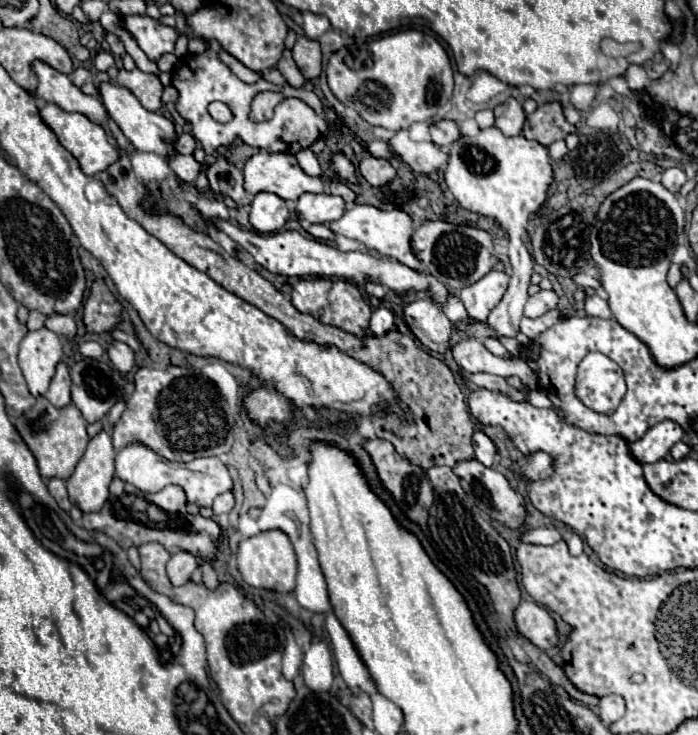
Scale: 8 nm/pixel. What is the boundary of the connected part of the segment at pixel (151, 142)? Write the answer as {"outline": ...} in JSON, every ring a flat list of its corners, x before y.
{"outline":[[105,82,105,84,101,84,99,92,103,96,103,104,105,104,109,116,119,124,119,128,123,130,123,134,129,138,129,142,139,152,153,152,153,154,157,154,161,158,171,158,175,154,173,144,177,142,177,132,175,132,175,126,173,126,173,122,169,118,165,118,159,112,145,110,141,106,141,102,127,88,123,88,123,86]]}

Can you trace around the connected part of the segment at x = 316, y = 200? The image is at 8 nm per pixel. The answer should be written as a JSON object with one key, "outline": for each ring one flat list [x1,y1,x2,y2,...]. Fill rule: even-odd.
{"outline":[[303,194,297,200,295,212,309,224,329,224,343,216,345,202,333,194]]}

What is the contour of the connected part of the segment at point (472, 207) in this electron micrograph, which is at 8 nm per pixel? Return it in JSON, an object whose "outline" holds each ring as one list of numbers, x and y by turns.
{"outline":[[485,128,481,130,477,136,469,138,469,136,463,136,459,138,457,142,453,142,451,146,451,152,449,152,449,164,445,168,445,182,451,190,451,194,455,196,455,200,467,208,469,212,475,212,475,214,483,214,483,216,493,216,501,228,509,234,509,260,511,260,511,282,509,282,509,288,505,292,505,296,501,298,501,302,491,310,489,318,485,320,485,324,489,328,495,330,495,336,493,338,515,338,519,334,519,322,521,322,521,316,523,316,523,306,529,298,527,290,531,286,531,274,533,274,533,258,527,250,527,220,531,214,535,214,547,200,547,190,553,182,553,166,551,166,551,158,549,158,549,150,545,146,541,146,539,142,535,140,527,140,525,136,505,136,501,130,497,128]]}

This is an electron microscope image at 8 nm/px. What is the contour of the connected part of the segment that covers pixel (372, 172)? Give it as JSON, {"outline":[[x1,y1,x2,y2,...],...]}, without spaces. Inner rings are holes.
{"outline":[[367,156,359,162,359,172,371,186,385,186,387,182,391,182,397,176,397,172,389,160,381,160,381,158,373,158,373,156]]}

